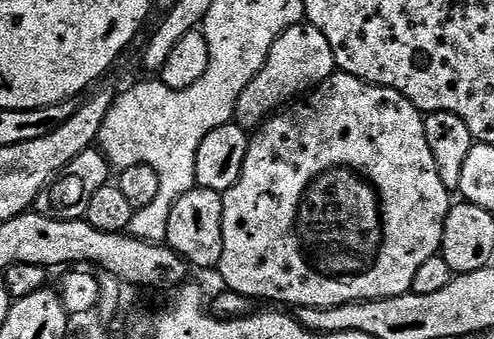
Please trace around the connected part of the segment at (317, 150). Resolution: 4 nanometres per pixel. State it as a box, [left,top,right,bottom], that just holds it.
[218,72,450,307]

